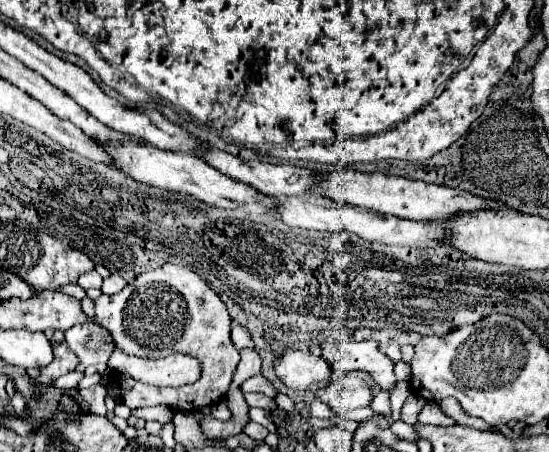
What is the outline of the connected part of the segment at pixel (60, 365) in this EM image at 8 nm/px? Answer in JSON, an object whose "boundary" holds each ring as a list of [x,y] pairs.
{"boundary":[[[63,340],[61,344],[51,344],[53,348],[53,360],[39,368],[39,376],[33,378],[33,386],[35,386],[35,396],[33,398],[39,398],[39,386],[53,386],[53,380],[57,380],[59,376],[67,374],[67,372],[73,372],[75,366],[79,364],[79,358],[67,348],[67,342]]]}

